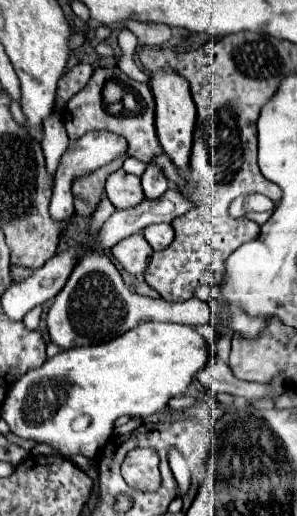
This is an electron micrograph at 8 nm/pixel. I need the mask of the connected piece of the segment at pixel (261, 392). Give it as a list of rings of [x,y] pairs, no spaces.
[[[210,354],[210,360],[204,370],[196,374],[196,378],[212,392],[226,392],[232,396],[242,396],[248,402],[256,402],[260,398],[266,398],[270,392],[268,384],[252,384],[252,382],[240,382],[236,376],[232,376],[232,370],[228,364],[218,358],[216,354]]]

